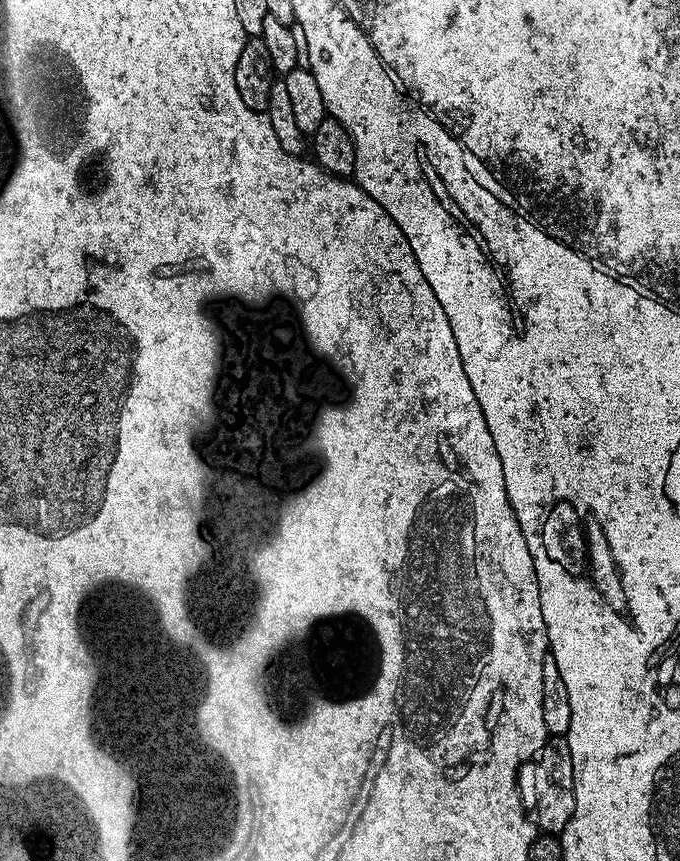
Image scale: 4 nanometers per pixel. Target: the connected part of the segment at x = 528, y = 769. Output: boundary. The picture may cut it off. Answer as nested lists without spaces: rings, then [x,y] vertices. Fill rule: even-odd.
[[[549,738],[535,756],[520,767],[520,801],[533,824],[544,834],[559,834],[570,822],[576,805],[574,794],[574,758],[570,758],[567,739]]]

